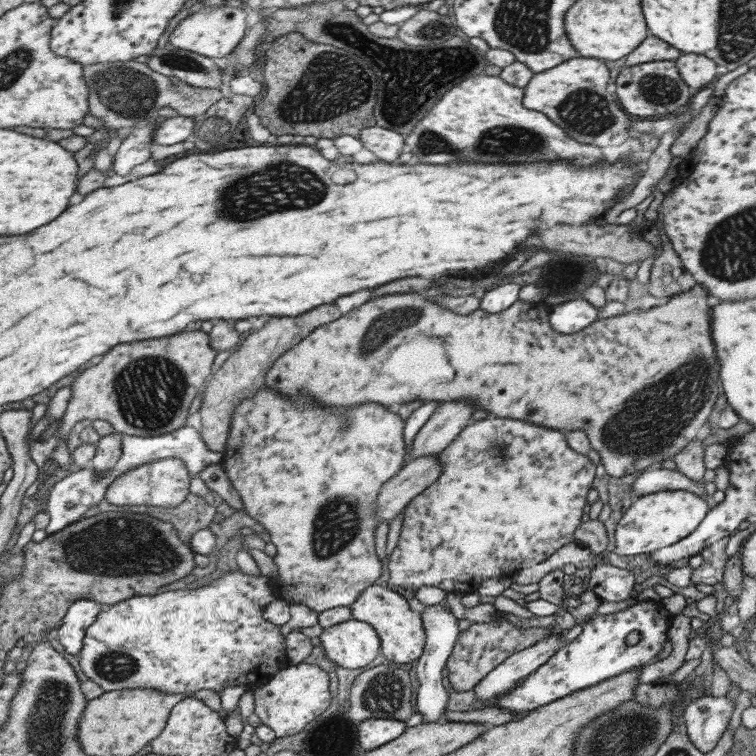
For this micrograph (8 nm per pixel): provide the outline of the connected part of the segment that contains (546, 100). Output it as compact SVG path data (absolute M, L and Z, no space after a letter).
M575 57L549 70L534 73L523 88L522 105L527 110L536 110L547 116L551 122L581 144L599 146L617 146L627 138L630 123L621 111L620 105L613 100L613 94L607 92L610 72L599 59Z

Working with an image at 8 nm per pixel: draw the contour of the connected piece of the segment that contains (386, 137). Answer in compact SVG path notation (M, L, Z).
M373 124L360 130L358 139L362 146L383 162L393 162L405 150L404 137L396 132Z

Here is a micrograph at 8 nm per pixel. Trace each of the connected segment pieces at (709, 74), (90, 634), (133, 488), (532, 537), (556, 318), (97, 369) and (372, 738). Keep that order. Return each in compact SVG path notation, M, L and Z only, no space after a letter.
M682 53L674 60L681 80L697 91L711 85L717 78L717 65L706 56L695 53Z
M240 570L227 571L223 576L215 579L208 586L198 587L196 589L177 589L166 591L155 595L133 596L127 600L122 600L117 604L103 607L97 614L93 624L85 629L82 640L81 650L78 652L78 663L83 674L91 681L101 687L105 692L113 690L135 690L146 688L147 690L157 690L161 694L181 694L188 691L211 690L213 693L219 693L223 688L244 687L255 689L267 683L270 678L277 674L278 670L285 668L288 664L286 660L286 639L279 633L279 627L273 623L267 622L262 617L264 608L276 599L277 592L265 575L251 576L243 574Z
M162 458L147 464L130 468L117 476L105 490L103 500L114 505L152 506L171 508L181 504L188 495L188 475L184 464L178 458Z
M487 416L479 421L471 421L441 452L436 454L440 462L440 470L443 466L443 472L439 474L439 478L424 488L419 495L414 496L404 507L397 543L384 562L384 565L387 565L387 574L389 574L389 586L402 586L413 591L417 590L419 586L437 586L444 591L465 594L475 591L487 578L511 576L518 570L523 570L549 558L564 544L575 542L574 530L581 524L583 506L586 503L585 495L592 486L595 465L591 463L587 455L579 454L569 448L569 445L565 444L565 440L563 434L559 434L555 429L527 424L527 422L521 422L521 419L513 422L513 419L510 418Z
M583 298L553 305L548 316L549 326L557 333L574 334L597 320L598 309Z
M199 329L173 334L169 338L155 338L155 340L145 340L145 342L113 346L113 350L109 350L99 363L85 366L69 385L71 396L55 435L61 436L66 443L69 438L67 437L69 429L77 421L83 419L87 421L105 420L111 425L114 432L143 438L161 436L161 434L182 427L187 418L189 404L195 395L201 392L216 353L209 348L208 334Z
M372 717L356 724L358 744L364 752L391 742L405 730L405 722L391 718L383 720Z

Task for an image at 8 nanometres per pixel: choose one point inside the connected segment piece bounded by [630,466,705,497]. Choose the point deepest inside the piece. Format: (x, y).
(653, 479)

